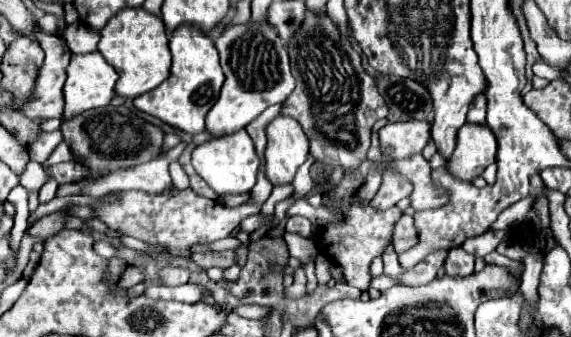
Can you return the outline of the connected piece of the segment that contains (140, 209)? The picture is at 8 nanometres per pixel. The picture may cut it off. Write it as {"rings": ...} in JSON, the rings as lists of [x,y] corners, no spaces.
{"rings":[[[276,104],[272,108],[266,108],[260,118],[256,118],[254,122],[250,122],[246,126],[246,132],[250,134],[250,138],[254,140],[256,152],[260,156],[260,170],[258,170],[258,182],[252,188],[252,202],[238,206],[238,208],[228,208],[220,202],[208,200],[204,196],[198,196],[192,188],[186,190],[178,190],[174,186],[166,188],[160,194],[148,194],[148,192],[138,192],[138,190],[124,190],[124,192],[112,192],[112,196],[116,200],[112,202],[100,202],[96,206],[92,206],[94,214],[98,220],[102,220],[108,230],[116,230],[122,232],[124,236],[134,236],[138,240],[144,240],[148,244],[160,244],[164,248],[168,248],[170,252],[190,252],[190,248],[194,244],[206,244],[206,242],[216,242],[222,238],[228,238],[238,224],[242,222],[242,218],[260,212],[260,206],[266,202],[266,198],[272,192],[272,184],[266,178],[266,158],[264,158],[264,150],[266,150],[266,134],[264,128],[270,120],[274,120],[282,110],[282,104]]]}

